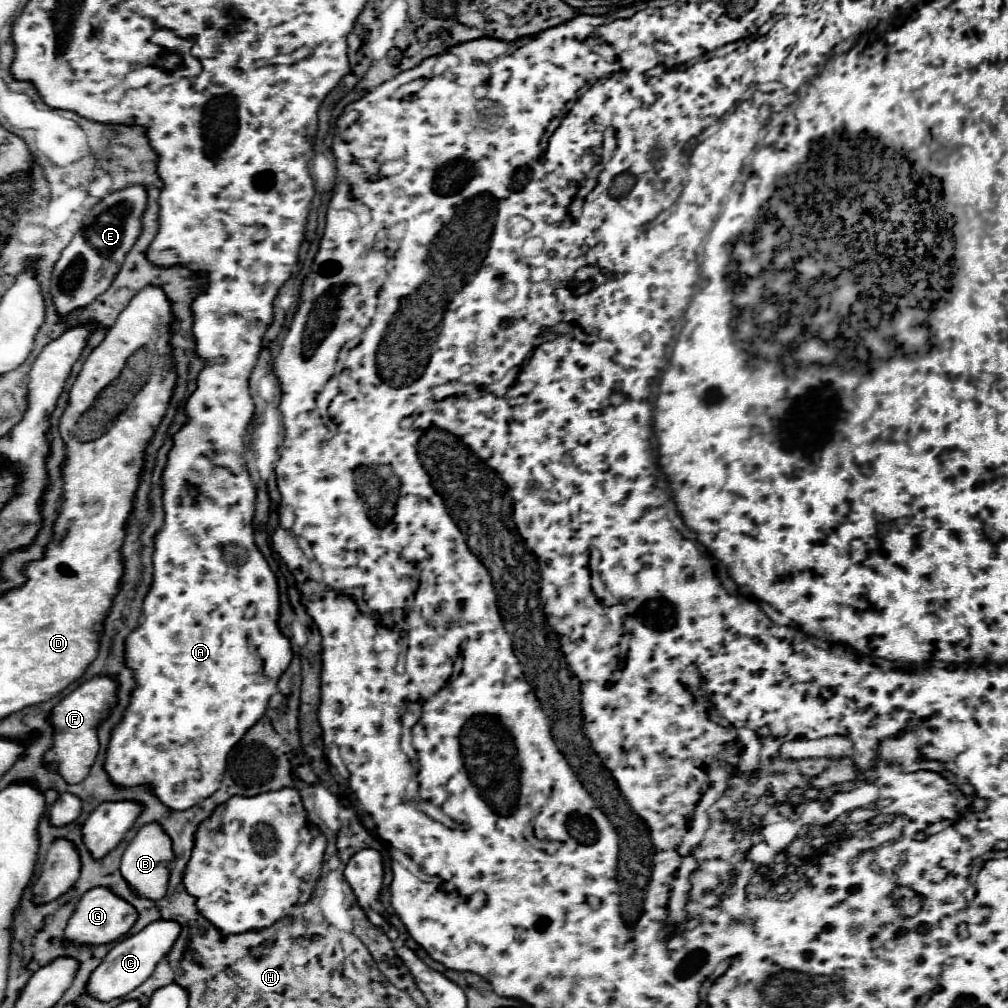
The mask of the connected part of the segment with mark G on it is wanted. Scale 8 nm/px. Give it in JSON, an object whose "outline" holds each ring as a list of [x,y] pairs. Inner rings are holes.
{"outline":[[[93,888],[85,892],[73,912],[73,916],[67,922],[65,934],[63,934],[63,944],[87,944],[87,946],[101,946],[109,942],[121,940],[129,928],[135,924],[137,912],[131,904],[115,896],[109,888]]]}

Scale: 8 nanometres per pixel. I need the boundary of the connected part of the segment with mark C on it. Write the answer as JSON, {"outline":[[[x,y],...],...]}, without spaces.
{"outline":[[[157,920],[157,922],[149,924],[149,926],[145,926],[141,932],[123,938],[121,942],[117,942],[109,950],[109,954],[101,960],[101,964],[95,968],[95,972],[91,972],[85,992],[89,996],[97,998],[99,1002],[111,1002],[115,998],[123,998],[125,994],[129,994],[131,990],[141,986],[151,976],[157,962],[171,950],[173,942],[179,936],[179,930],[181,928],[179,928],[177,922]]]}

